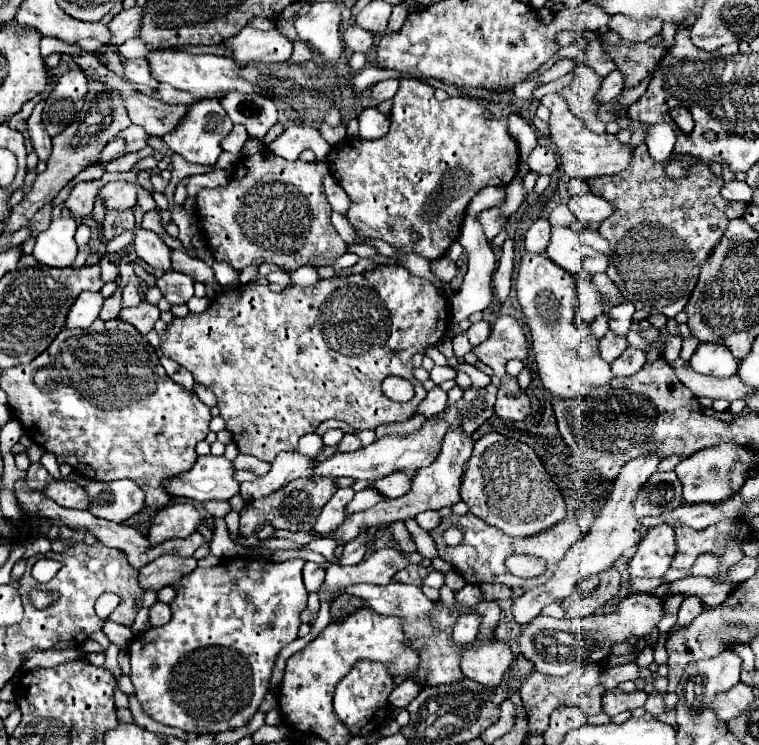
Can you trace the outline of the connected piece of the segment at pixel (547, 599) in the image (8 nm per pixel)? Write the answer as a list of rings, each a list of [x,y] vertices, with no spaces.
[[[643,455],[641,459],[633,459],[629,461],[619,477],[615,479],[613,483],[613,491],[611,491],[611,497],[609,501],[605,503],[605,507],[601,509],[599,513],[599,519],[593,523],[589,535],[585,535],[581,541],[577,541],[571,551],[565,555],[565,559],[559,563],[559,569],[557,573],[545,583],[545,585],[539,585],[539,587],[533,587],[529,589],[525,595],[513,599],[513,617],[519,625],[525,625],[529,623],[531,619],[535,619],[541,609],[553,601],[561,601],[565,597],[569,597],[575,589],[575,585],[583,579],[587,579],[589,575],[597,575],[605,569],[609,569],[621,555],[633,551],[633,547],[637,545],[637,539],[639,539],[639,529],[637,529],[637,519],[635,519],[635,513],[633,513],[633,503],[637,501],[637,495],[639,495],[639,489],[645,485],[645,481],[657,471],[657,465],[659,465],[661,459],[657,459],[657,455]]]

